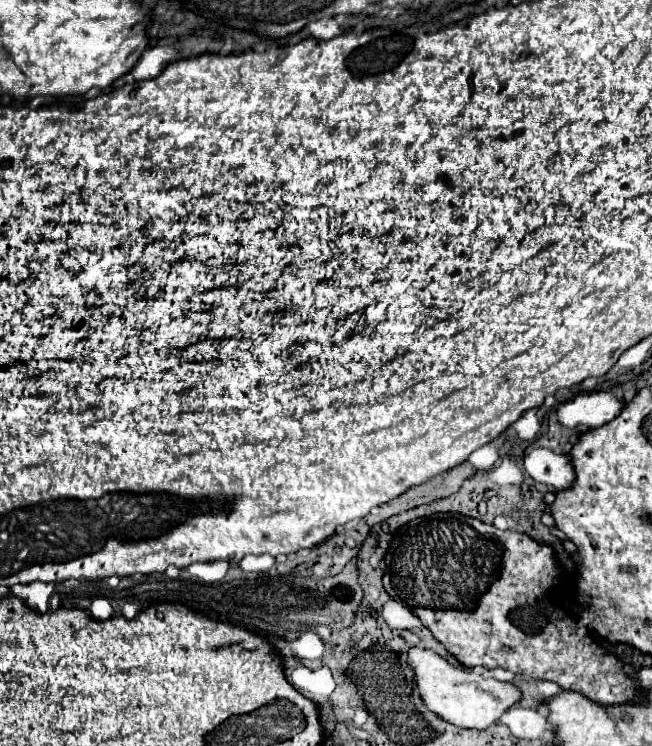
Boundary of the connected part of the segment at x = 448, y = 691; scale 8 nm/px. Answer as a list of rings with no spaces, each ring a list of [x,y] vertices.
[[[412,648],[408,654],[408,662],[414,668],[418,690],[424,698],[424,704],[432,704],[432,712],[460,728],[484,730],[498,722],[500,716],[522,698],[520,688],[516,688],[514,684],[502,684],[496,678],[484,678],[482,674],[476,674],[472,668],[452,664],[432,650]]]

